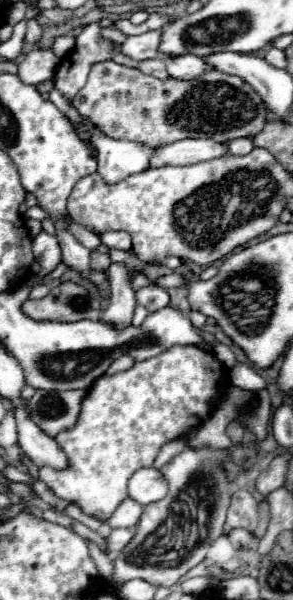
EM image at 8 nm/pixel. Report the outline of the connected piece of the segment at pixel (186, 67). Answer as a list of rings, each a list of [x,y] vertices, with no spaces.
[[[183,54],[183,56],[163,56],[163,62],[167,66],[169,76],[173,78],[181,78],[181,80],[191,80],[197,78],[201,74],[205,74],[207,70],[211,70],[209,64],[203,62],[203,58],[195,56],[195,54]]]

